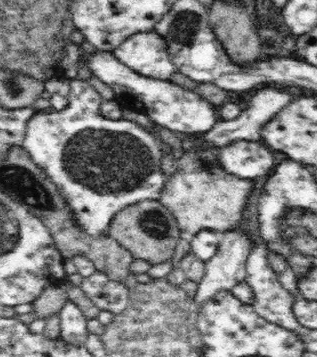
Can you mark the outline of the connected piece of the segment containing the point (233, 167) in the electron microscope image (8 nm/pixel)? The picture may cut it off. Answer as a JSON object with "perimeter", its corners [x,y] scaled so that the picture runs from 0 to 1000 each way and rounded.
{"perimeter":[[[751,395],[691,420],[678,445],[716,487],[798,510],[855,490],[871,465],[861,429],[830,395]]]}

